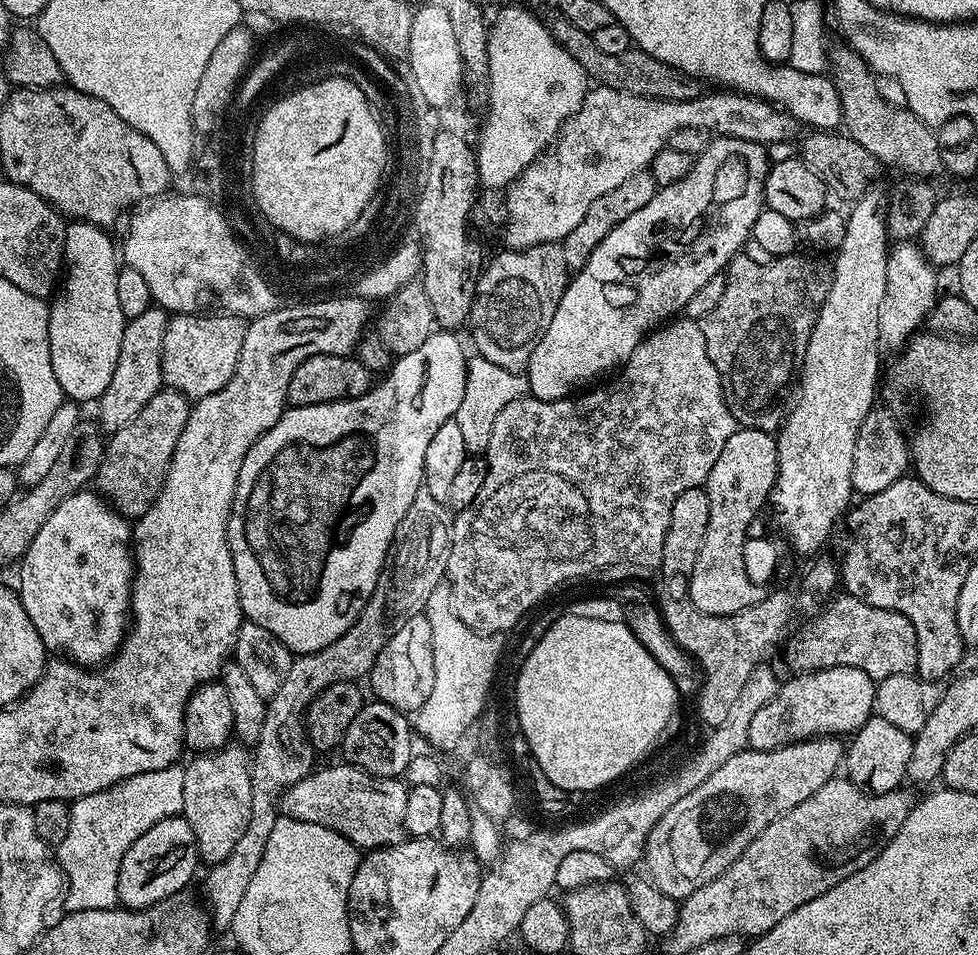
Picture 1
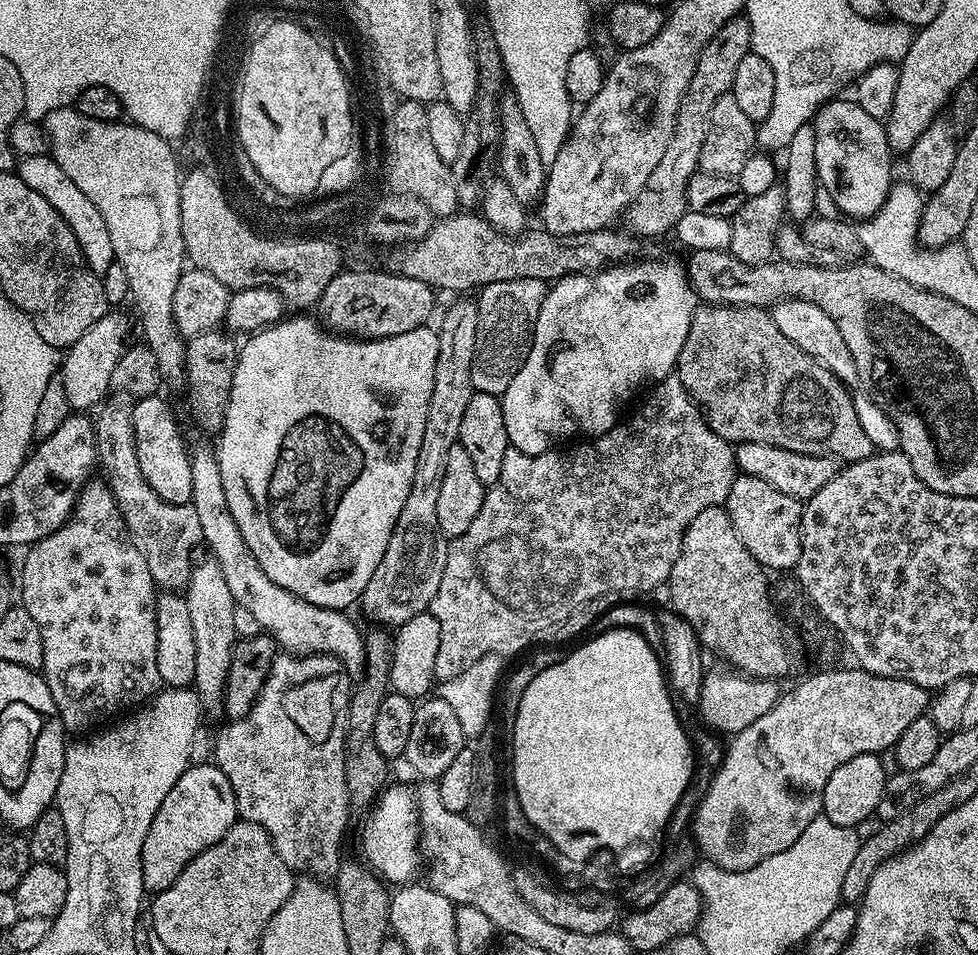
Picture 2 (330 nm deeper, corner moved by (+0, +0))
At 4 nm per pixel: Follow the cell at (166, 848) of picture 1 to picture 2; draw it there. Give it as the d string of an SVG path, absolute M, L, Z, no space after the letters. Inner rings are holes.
M214 762L189 766L182 774L182 778L174 782L174 790L166 794L166 802L158 806L158 814L154 814L154 822L150 822L150 830L146 830L146 842L142 842L142 878L145 889L152 894L166 890L166 886L170 886L170 882L174 882L174 878L182 874L184 867L195 856L202 854L202 850L219 842L237 819L234 790L219 766Z

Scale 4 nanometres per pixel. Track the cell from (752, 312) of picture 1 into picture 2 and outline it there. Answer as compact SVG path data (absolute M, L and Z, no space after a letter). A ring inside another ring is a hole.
M704 304L697 307L690 322L690 334L686 334L686 346L682 346L682 354L678 358L675 371L678 373L682 386L686 386L692 400L704 414L704 420L723 440L735 446L746 442L766 442L766 446L782 446L782 450L794 450L798 454L814 454L815 456L834 456L837 461L851 462L865 460L874 454L870 438L862 431L862 422L858 422L858 414L854 410L853 393L849 385L843 384L834 373L826 370L806 350L794 346L778 326L774 326L771 311L762 308L735 308L729 304Z

